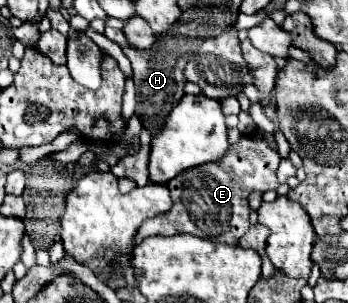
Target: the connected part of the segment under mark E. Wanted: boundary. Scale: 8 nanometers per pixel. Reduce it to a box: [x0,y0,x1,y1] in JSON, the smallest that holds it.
[136,131,280,245]

